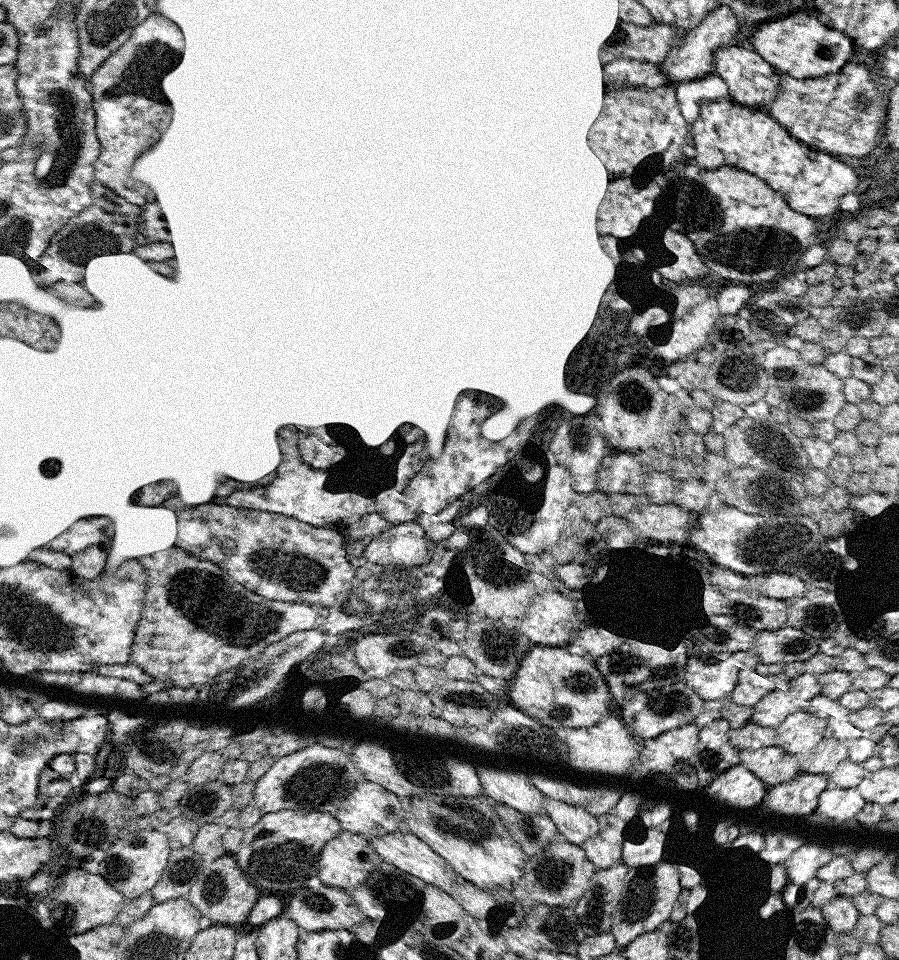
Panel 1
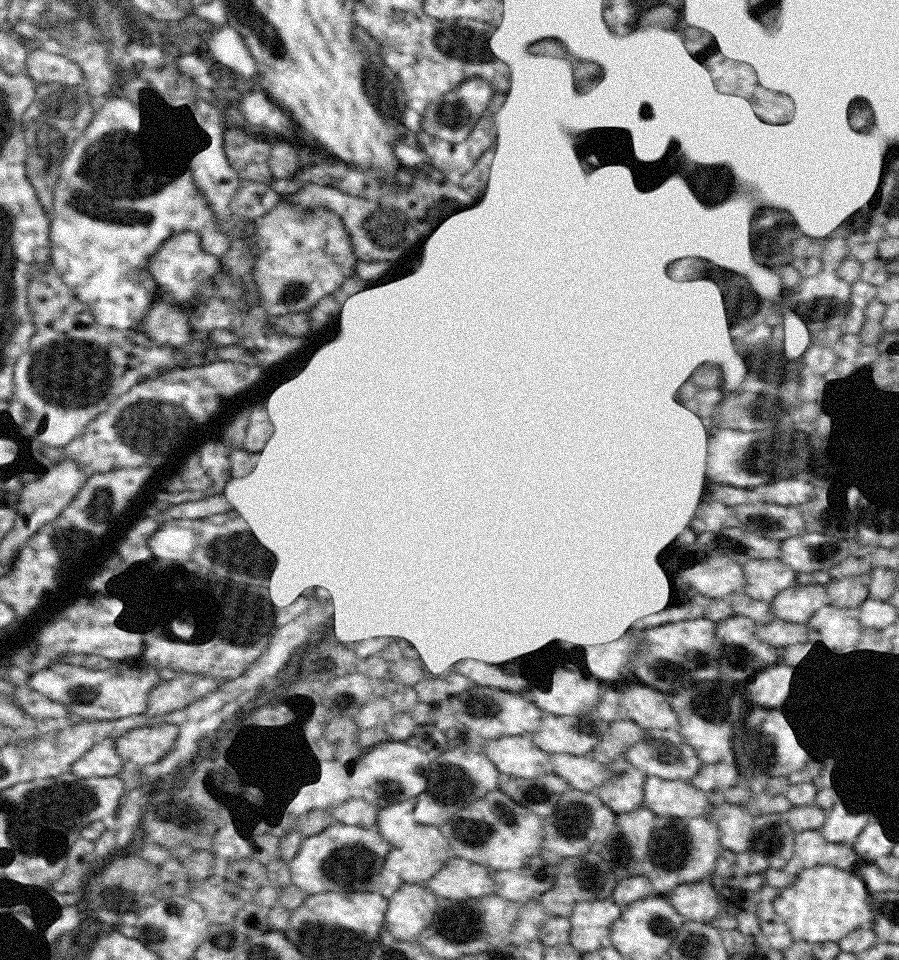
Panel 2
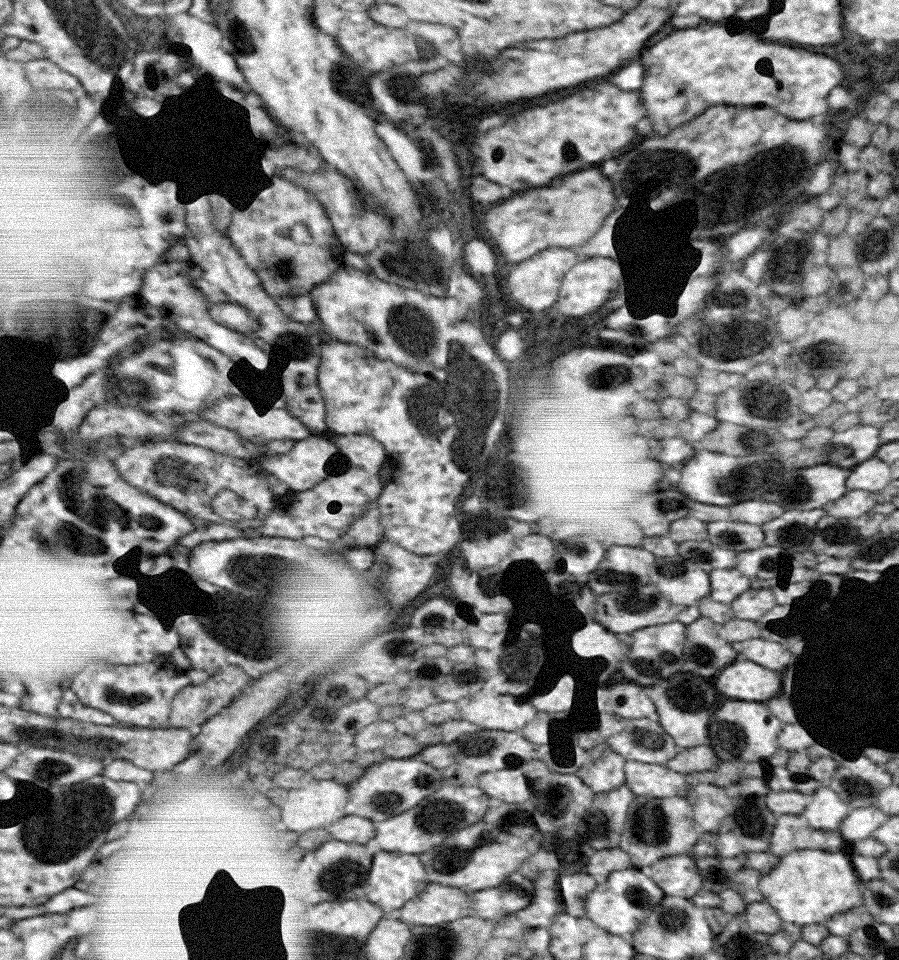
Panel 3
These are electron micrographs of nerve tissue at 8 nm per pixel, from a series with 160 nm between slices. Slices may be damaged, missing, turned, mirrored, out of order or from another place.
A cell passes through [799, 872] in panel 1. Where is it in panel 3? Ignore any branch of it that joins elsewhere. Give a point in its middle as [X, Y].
[862, 823]

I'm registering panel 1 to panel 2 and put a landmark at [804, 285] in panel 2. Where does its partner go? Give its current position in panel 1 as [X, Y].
[802, 371]

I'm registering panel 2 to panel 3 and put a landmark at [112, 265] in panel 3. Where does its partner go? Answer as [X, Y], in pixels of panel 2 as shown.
[128, 292]

